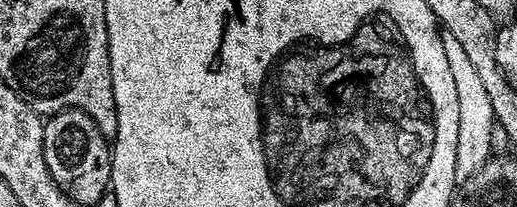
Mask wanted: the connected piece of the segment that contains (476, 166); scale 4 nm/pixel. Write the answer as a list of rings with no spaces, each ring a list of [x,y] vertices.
[[[442,33],[442,48],[446,48],[446,60],[450,64],[450,72],[454,76],[454,88],[458,91],[458,152],[454,164],[454,176],[457,183],[463,184],[471,180],[474,172],[478,172],[493,157],[492,133],[497,133],[498,123],[494,116],[494,108],[490,108],[490,96],[478,76],[478,68],[470,61],[470,56],[458,44],[453,34]]]

